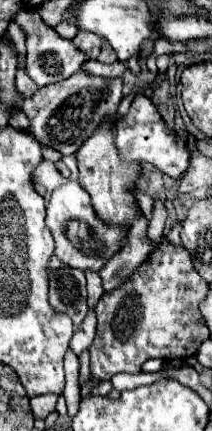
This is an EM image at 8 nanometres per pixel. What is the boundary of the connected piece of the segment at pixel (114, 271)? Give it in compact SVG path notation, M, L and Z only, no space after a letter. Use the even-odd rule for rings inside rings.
M140 216L138 220L134 220L132 228L130 228L130 242L126 248L122 248L118 254L114 254L108 264L100 270L100 278L104 284L104 290L110 292L118 286L122 286L124 282L130 280L130 276L134 272L138 272L138 268L142 264L146 264L146 260L150 258L150 254L158 248L156 242L152 242L146 234L148 230L148 222L144 216Z

